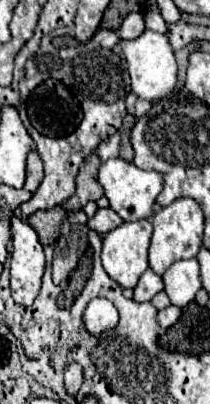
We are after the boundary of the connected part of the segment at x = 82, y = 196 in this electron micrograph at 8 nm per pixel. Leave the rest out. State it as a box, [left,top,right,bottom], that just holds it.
[62,153,104,211]

